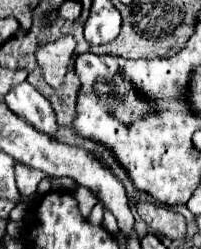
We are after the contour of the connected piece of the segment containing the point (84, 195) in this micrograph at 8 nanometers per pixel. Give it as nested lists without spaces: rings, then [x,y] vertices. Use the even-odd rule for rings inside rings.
[[[75,187],[75,189],[73,189],[73,195],[75,195],[77,201],[79,201],[79,211],[83,213],[83,215],[89,215],[91,209],[93,209],[93,205],[97,203],[97,197],[93,195],[93,191],[89,191],[87,187]]]

